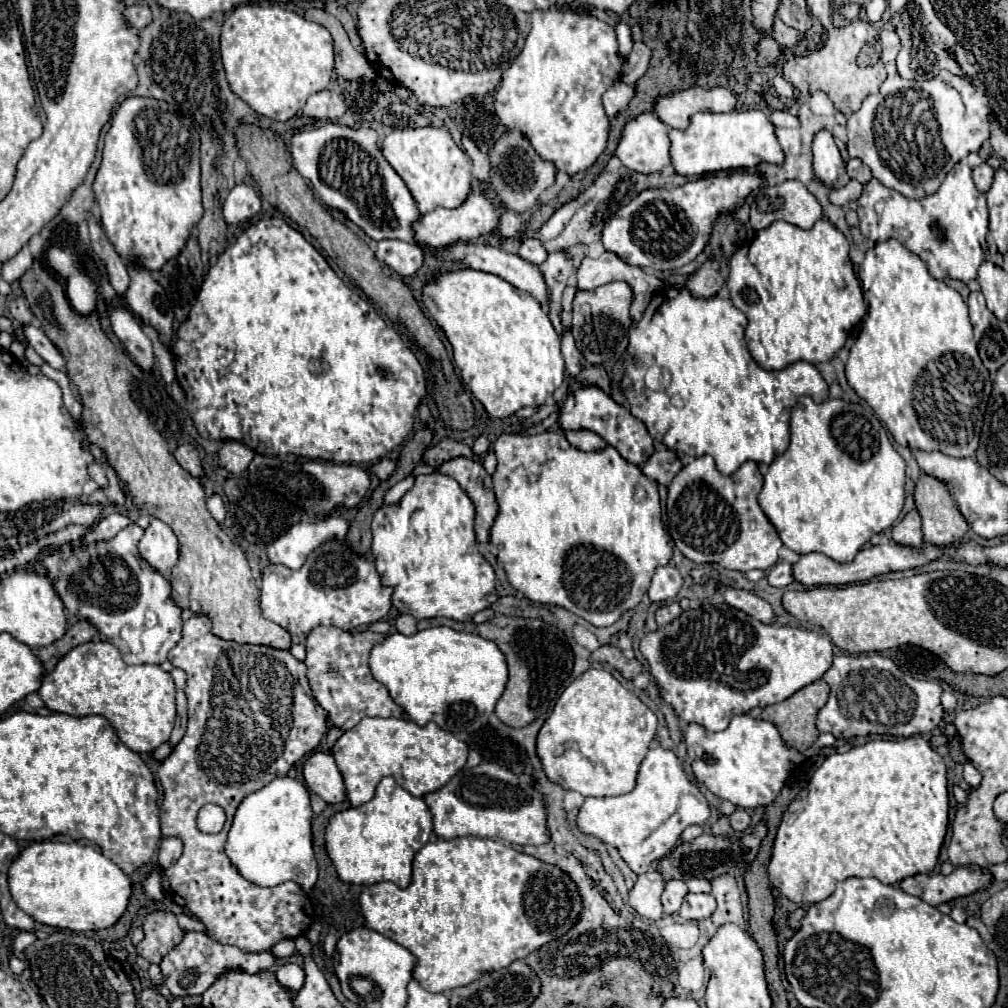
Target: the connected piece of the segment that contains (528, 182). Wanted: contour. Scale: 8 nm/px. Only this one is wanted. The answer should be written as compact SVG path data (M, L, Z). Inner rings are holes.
M507 130L499 140L493 142L489 160L491 160L493 188L501 196L501 202L507 208L513 208L517 214L533 208L541 192L545 192L555 182L553 166L549 166L549 162L541 162L541 158L533 154L533 148L529 146L529 142L525 142L525 136L517 134L517 130Z

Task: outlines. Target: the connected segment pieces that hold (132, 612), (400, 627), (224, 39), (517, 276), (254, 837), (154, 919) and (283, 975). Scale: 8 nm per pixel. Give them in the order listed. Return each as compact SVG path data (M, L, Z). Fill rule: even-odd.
M129 524L107 542L95 542L79 550L71 550L71 546L55 550L43 564L67 610L89 620L101 640L119 648L127 664L161 664L181 636L181 608L171 598L169 580L141 560L137 550L141 534L143 528ZM129 618L143 618L143 622L129 624Z
M403 614L403 616L399 616L399 618L395 620L395 628L397 628L399 634L405 634L405 636L415 634L415 632L417 632L417 620L415 620L413 616Z
M246 3L237 6L233 14L227 16L221 28L221 60L227 72L229 88L235 96L245 100L257 114L271 120L293 118L307 102L307 98L319 90L325 90L333 74L333 40L331 34L315 24L289 12L279 3Z
M465 242L453 244L453 246L449 246L447 250L443 250L441 254L443 254L447 260L461 260L461 262L465 262L467 266L471 266L473 270L491 272L491 274L495 274L495 276L507 280L511 286L515 286L515 288L519 288L519 290L523 290L523 292L529 292L529 294L541 304L541 308L547 308L547 302L549 302L549 290L547 290L543 272L541 272L535 264L523 260L519 254L509 254L509 252L501 250L501 248L479 246L479 244L465 244Z
M289 776L275 778L239 804L225 846L227 856L237 866L239 874L257 886L277 886L295 880L305 892L309 892L317 882L311 820L313 810L307 788Z
M153 912L143 920L145 940L135 946L135 952L149 962L159 964L161 958L181 942L183 930L177 926L177 918L171 912Z
M293 962L279 966L277 972L275 972L275 976L277 976L279 984L283 988L287 988L289 992L293 992L293 994L297 994L303 988L303 984L305 984L305 972L303 972L303 968L299 964L293 964Z

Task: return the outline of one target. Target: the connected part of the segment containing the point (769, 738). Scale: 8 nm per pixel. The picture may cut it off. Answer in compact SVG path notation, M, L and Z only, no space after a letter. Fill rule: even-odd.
M749 714L735 716L723 732L707 732L697 724L689 724L685 730L685 746L697 782L705 784L715 796L745 810L769 806L785 786L791 772L807 762L801 752L781 738L775 724L755 720Z

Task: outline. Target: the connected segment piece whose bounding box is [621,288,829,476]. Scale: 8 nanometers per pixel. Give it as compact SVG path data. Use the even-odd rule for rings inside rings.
M667 288L667 290L661 290L653 296L653 300L649 302L647 310L643 312L643 318L641 322L637 322L635 326L631 326L629 330L629 348L625 350L623 358L625 358L625 378L621 382L621 392L625 394L627 398L627 404L629 404L629 410L635 418L639 418L645 426L647 426L647 432L651 434L651 438L655 442L661 442L665 444L669 450L675 450L675 452L681 452L681 454L687 454L687 456L703 456L703 454L709 454L715 458L715 464L717 464L717 470L723 474L723 476L731 476L743 462L751 460L751 462L757 462L757 464L771 464L777 456L781 456L787 446L789 446L789 414L793 410L793 406L797 404L799 396L811 396L815 404L821 404L829 398L829 384L827 380L823 378L823 374L817 370L815 364L811 362L795 362L791 366L787 366L785 370L779 370L779 372L767 372L763 370L749 354L747 350L747 342L745 342L745 328L747 328L747 318L741 310L737 310L731 300L725 300L725 298L719 298L719 296L713 296L709 300L697 300L693 298L685 288ZM649 366L661 366L661 368L667 368L673 376L671 380L671 386L665 390L665 392L651 392L645 388L643 384L643 376L647 372Z

